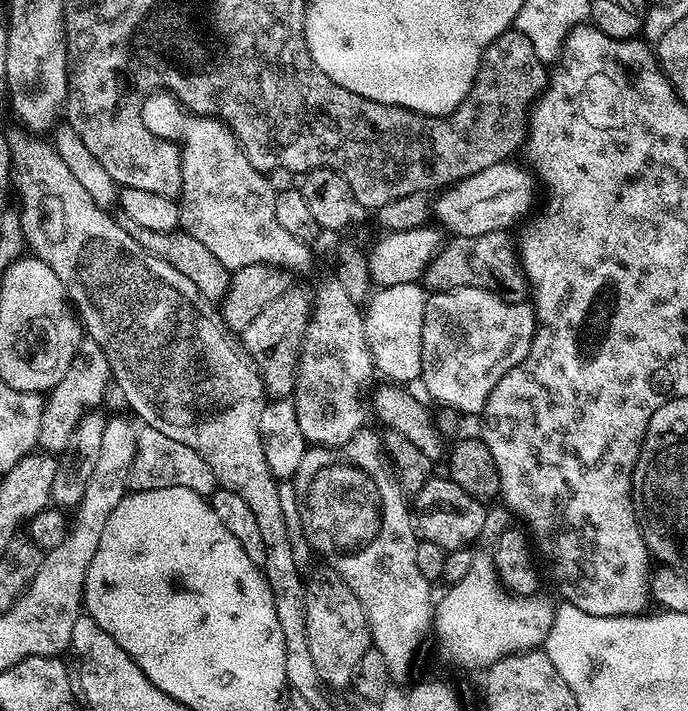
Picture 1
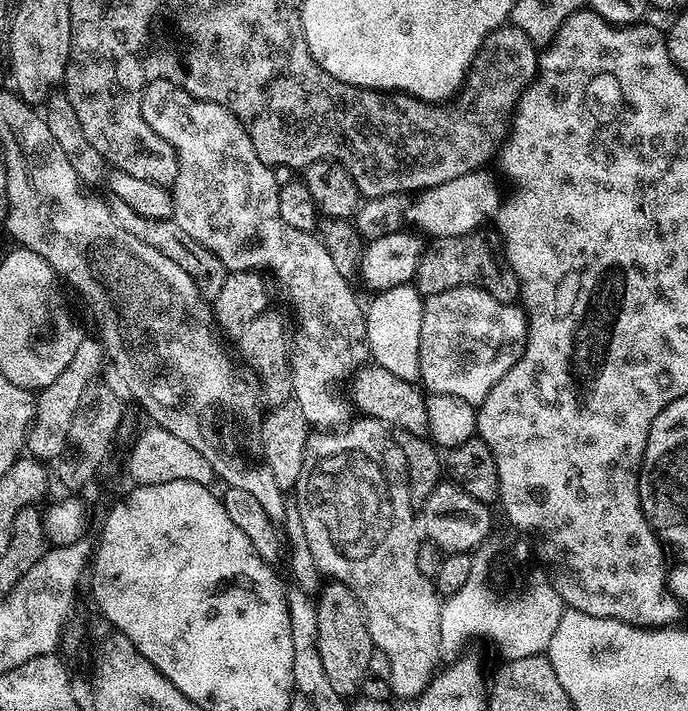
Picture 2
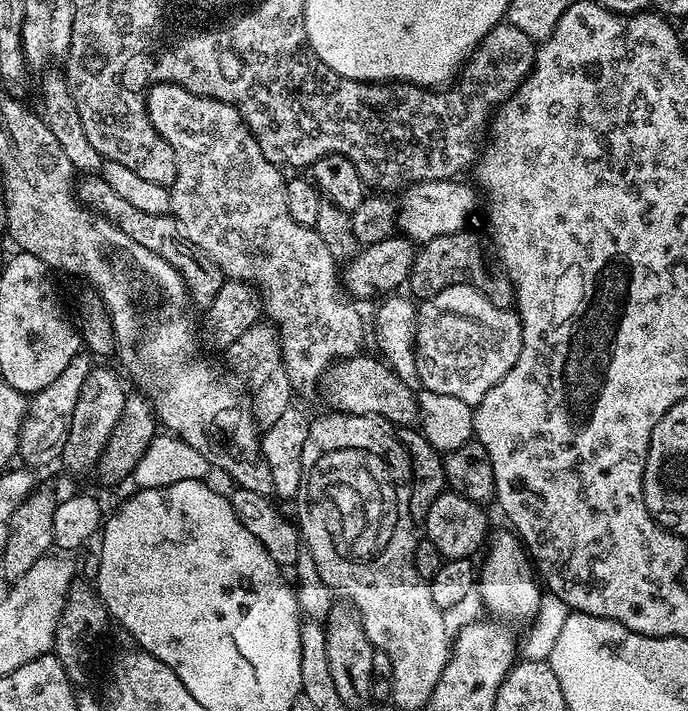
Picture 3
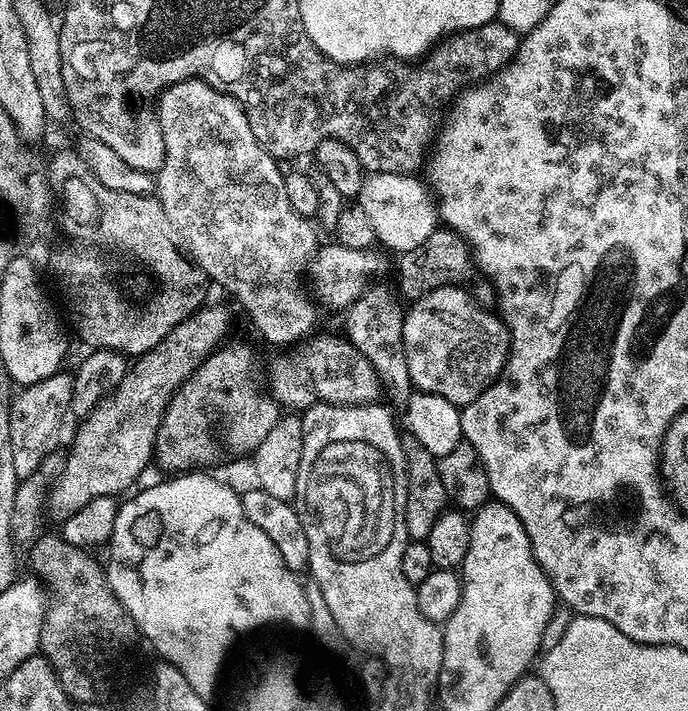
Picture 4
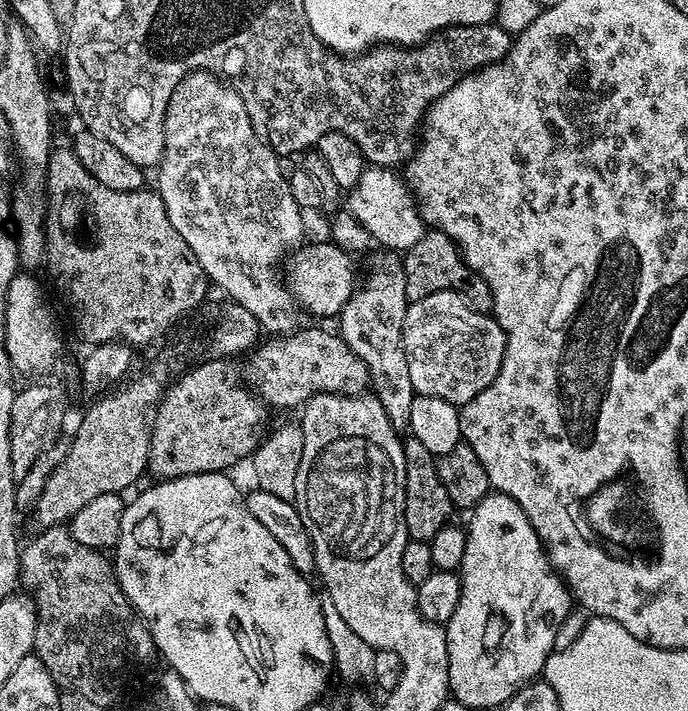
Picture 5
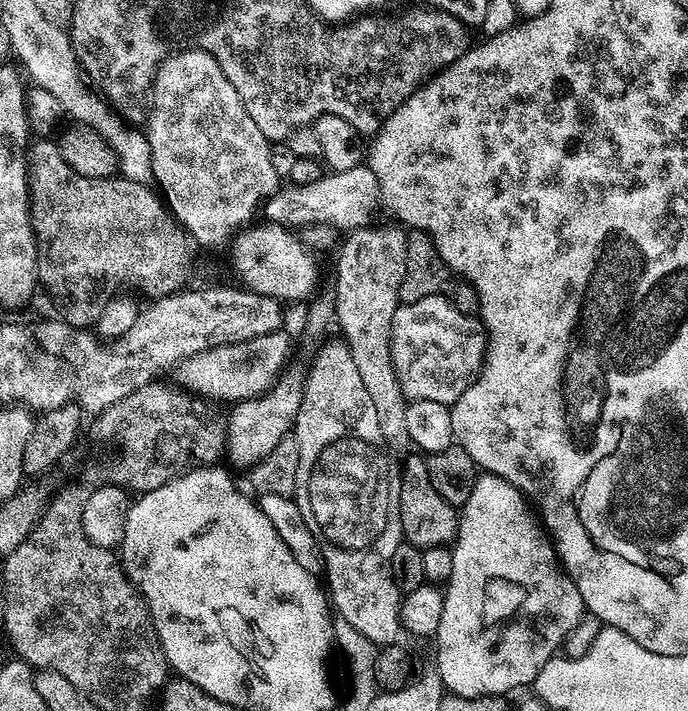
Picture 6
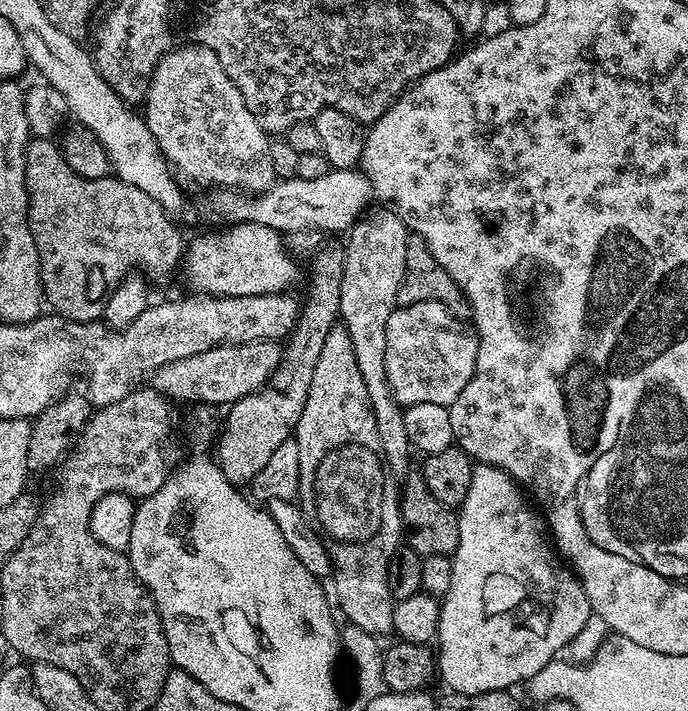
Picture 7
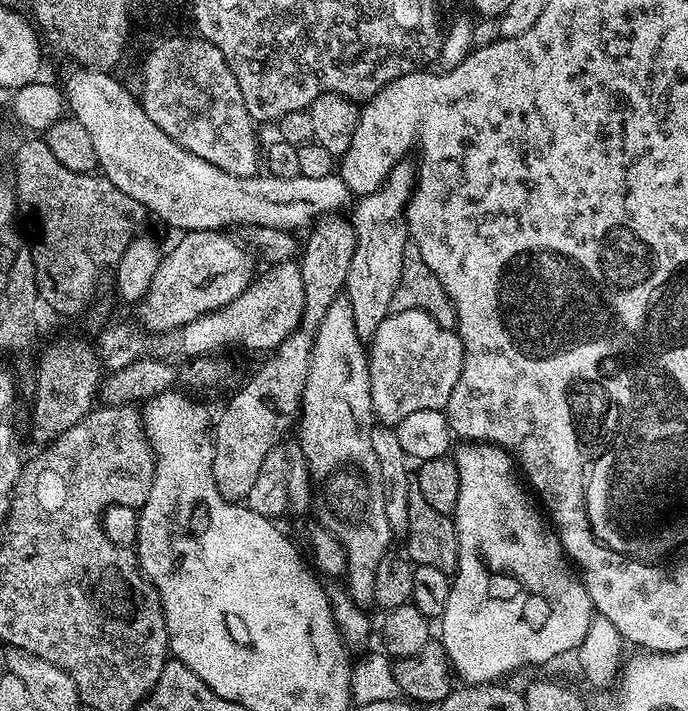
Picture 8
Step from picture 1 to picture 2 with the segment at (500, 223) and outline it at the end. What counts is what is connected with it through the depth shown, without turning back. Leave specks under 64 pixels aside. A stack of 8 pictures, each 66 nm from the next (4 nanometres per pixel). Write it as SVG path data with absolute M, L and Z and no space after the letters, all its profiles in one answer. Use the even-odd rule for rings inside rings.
M481 170L450 178L450 182L442 182L442 186L424 189L415 199L410 220L421 233L429 232L429 237L457 236L483 229L487 220L497 219L501 207L500 188L495 178L488 170Z

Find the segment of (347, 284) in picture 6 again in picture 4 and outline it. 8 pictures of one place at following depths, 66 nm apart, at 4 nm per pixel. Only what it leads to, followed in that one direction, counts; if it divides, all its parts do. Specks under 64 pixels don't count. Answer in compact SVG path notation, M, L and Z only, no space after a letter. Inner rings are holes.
M369 290L364 295L357 298L352 303L352 307L347 309L348 332L346 339L358 349L374 366L374 370L380 378L380 384L383 391L399 406L407 405L408 399L412 397L413 387L412 379L406 366L406 354L404 353L404 339L402 330L404 329L405 309L399 308L392 301L392 296L388 292L376 292Z

